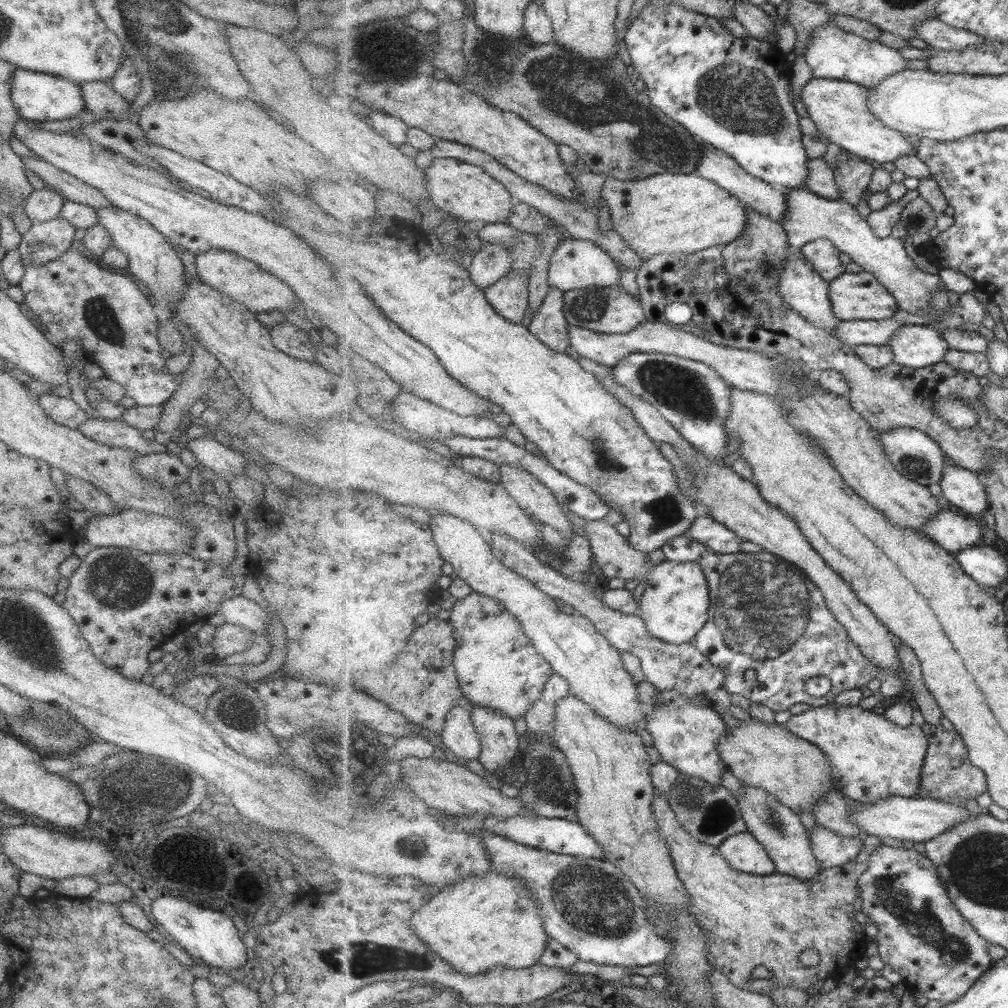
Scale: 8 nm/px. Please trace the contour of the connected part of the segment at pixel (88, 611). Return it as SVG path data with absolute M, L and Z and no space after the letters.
M93 547L91 551L80 558L80 564L68 578L67 588L64 590L64 600L61 608L67 611L67 614L77 623L78 629L82 637L87 641L88 647L91 649L93 656L101 664L107 668L111 668L113 672L118 672L127 680L139 681L143 674L147 673L150 663L147 661L149 650L159 648L161 643L169 641L177 632L182 633L185 629L196 621L216 620L219 603L222 600L239 595L243 583L243 575L234 577L223 577L222 570L225 566L216 566L210 561L197 560L191 558L185 553L143 553L135 549L119 548L119 547Z

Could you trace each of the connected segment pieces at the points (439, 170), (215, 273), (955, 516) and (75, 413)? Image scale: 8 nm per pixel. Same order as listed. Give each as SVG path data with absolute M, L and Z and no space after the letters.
M433 158L431 166L425 169L427 190L430 200L442 213L459 220L473 222L481 220L485 224L505 223L513 214L518 203L507 187L485 172L480 166L457 160L456 158Z
M209 249L194 256L195 270L200 281L211 288L230 296L233 300L243 304L251 312L271 312L273 310L284 312L291 309L295 296L291 289L276 276L264 271L250 260L237 256L234 252L221 249Z
M948 509L932 516L924 526L927 538L936 542L952 554L969 547L983 546L983 526L980 519L966 516L964 513Z
M50 392L37 396L38 404L43 413L56 424L69 429L77 429L87 421L87 414L72 402L69 397L59 398Z

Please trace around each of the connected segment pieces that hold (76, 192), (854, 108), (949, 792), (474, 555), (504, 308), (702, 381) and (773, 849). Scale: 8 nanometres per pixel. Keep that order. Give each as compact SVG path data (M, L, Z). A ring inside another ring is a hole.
M23 157L22 163L24 170L38 176L46 186L67 201L75 201L77 204L93 209L109 208L111 210L111 208L115 208L96 188L77 180L52 164L47 164L44 160L37 157Z
M812 77L803 85L801 90L801 100L806 107L806 112L810 119L833 144L837 144L841 150L852 152L854 156L872 160L878 163L892 162L894 163L900 156L917 153L918 147L911 145L906 139L903 132L897 129L889 128L887 124L883 124L868 107L868 90L869 87L861 86L844 80L826 79Z
M927 722L921 727L928 737L929 746L918 792L920 798L934 798L952 802L952 804L967 804L968 798L979 798L981 794L988 792L988 777L976 767L976 764L973 764L968 744L965 744L965 740L955 729L949 731L942 725Z
M449 513L431 516L429 521L437 549L446 562L452 566L458 578L462 578L474 592L496 597L501 604L516 616L523 629L531 637L540 652L552 664L555 673L569 682L571 693L581 697L598 713L606 716L617 726L631 729L635 733L635 724L645 726L647 708L641 705L636 696L637 683L625 670L621 651L601 633L588 617L578 613L566 614L560 603L549 593L542 591L534 582L522 574L517 574L503 566L503 562L491 552L491 546L485 542L483 531L472 522Z
M513 270L503 280L485 288L485 294L493 308L513 324L521 324L530 310L529 276Z
M634 352L624 356L614 367L615 380L627 386L637 397L649 402L697 451L710 456L715 464L723 464L733 468L733 464L725 463L725 446L729 442L727 435L727 418L731 416L731 387L717 371L703 362L697 362L673 354Z
M745 784L736 799L748 832L764 845L776 864L777 873L799 877L801 880L817 880L821 876L823 868L819 866L813 854L808 828L803 826L801 818L792 808L779 802L768 790L750 784Z

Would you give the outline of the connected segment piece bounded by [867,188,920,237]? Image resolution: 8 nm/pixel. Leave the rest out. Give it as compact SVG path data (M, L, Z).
M919 189L907 191L901 200L893 201L892 204L884 210L871 211L867 216L868 223L872 225L872 229L878 237L891 236L891 232L895 230L897 222L901 220L903 211L909 203L920 197Z

